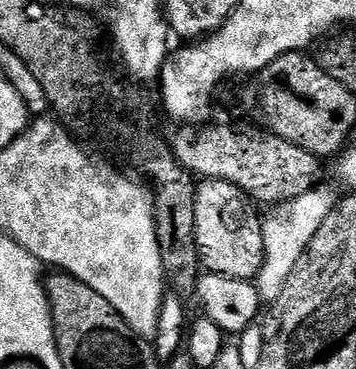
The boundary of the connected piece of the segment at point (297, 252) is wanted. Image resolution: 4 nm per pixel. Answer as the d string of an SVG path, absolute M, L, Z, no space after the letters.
M319 184L314 189L304 192L304 196L293 198L291 202L281 203L273 211L274 214L262 223L262 236L264 238L264 264L260 268L256 285L258 295L262 297L263 303L277 303L278 297L284 292L284 284L288 276L292 276L292 268L304 256L308 244L312 244L312 236L320 232L320 224L336 205L336 197L325 184Z

